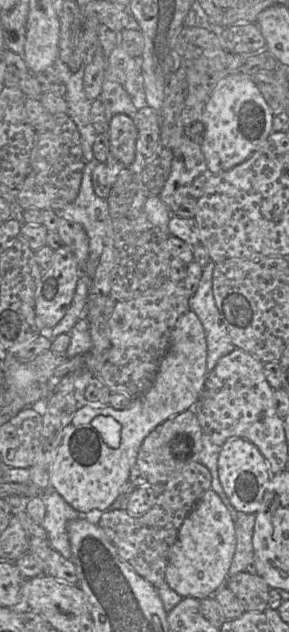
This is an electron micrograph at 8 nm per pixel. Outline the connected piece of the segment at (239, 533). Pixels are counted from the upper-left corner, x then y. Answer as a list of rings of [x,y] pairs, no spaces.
[[[238,512],[235,522],[236,550],[230,565],[227,579],[239,572],[246,571],[254,563],[253,532],[256,514]]]

